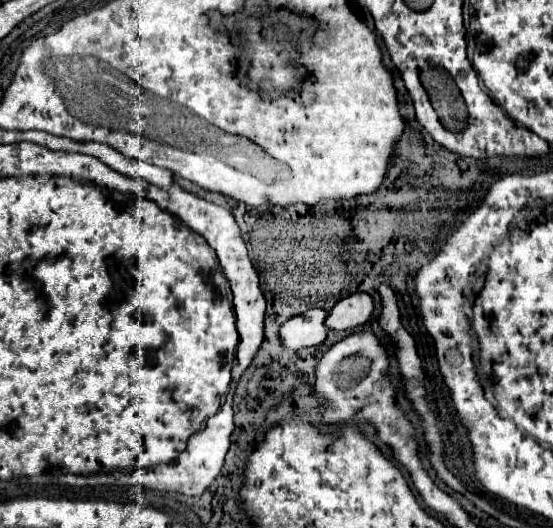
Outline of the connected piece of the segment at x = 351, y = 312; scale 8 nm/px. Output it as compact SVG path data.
M352 293L336 303L326 323L330 329L354 329L364 325L374 313L374 299L368 293Z

